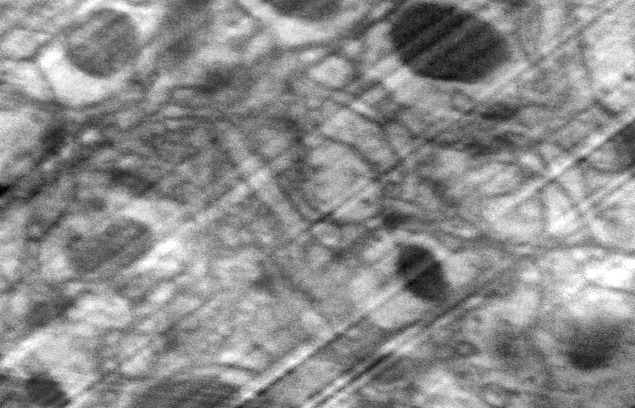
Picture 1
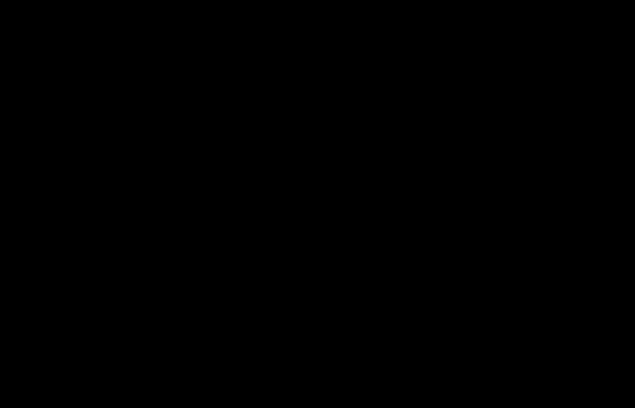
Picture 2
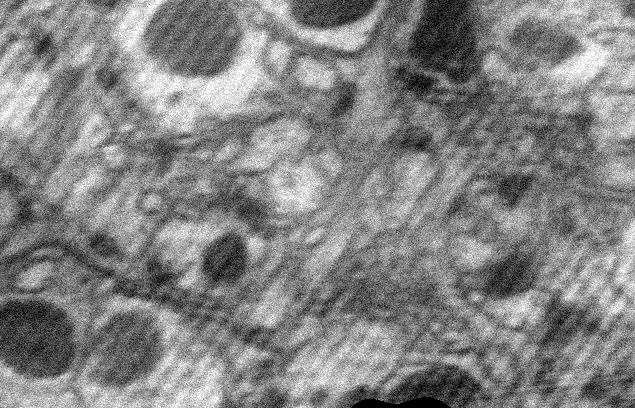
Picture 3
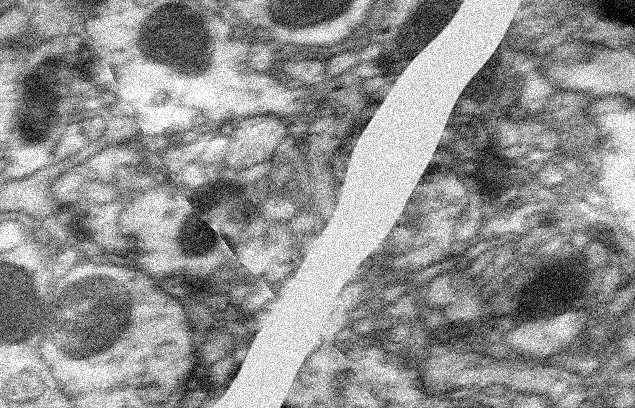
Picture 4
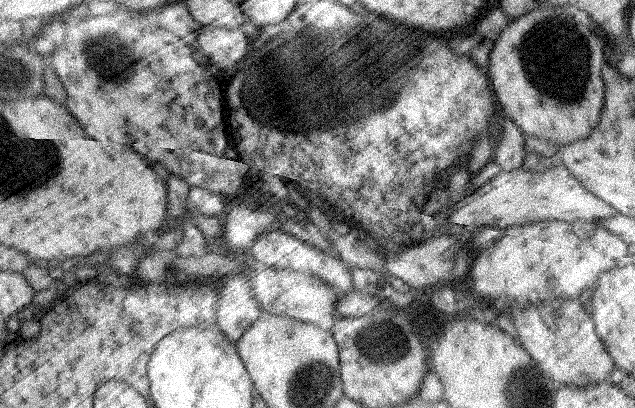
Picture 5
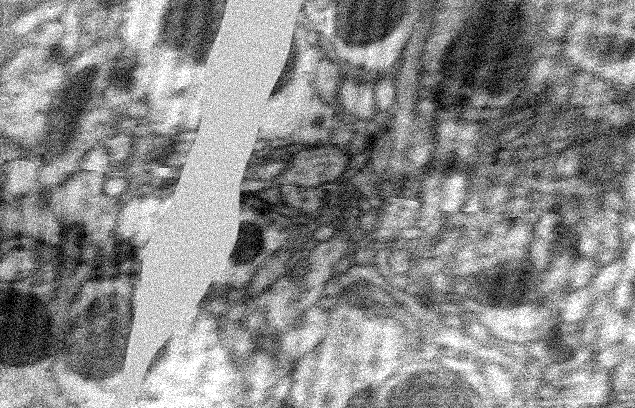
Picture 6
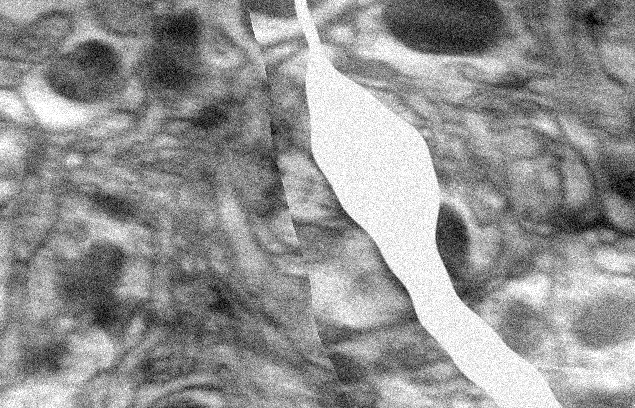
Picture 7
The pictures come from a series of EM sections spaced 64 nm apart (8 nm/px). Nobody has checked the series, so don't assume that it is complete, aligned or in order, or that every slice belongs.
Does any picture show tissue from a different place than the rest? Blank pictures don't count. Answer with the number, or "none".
5

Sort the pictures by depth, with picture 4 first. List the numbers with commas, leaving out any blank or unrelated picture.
4, 6, 3, 7, 1

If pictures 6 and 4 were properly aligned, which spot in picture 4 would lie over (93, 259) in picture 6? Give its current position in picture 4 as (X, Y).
(88, 240)

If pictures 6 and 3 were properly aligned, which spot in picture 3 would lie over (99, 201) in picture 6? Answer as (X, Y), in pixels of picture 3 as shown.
(134, 216)

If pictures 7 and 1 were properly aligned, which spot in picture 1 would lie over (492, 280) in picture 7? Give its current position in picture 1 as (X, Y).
(472, 298)

